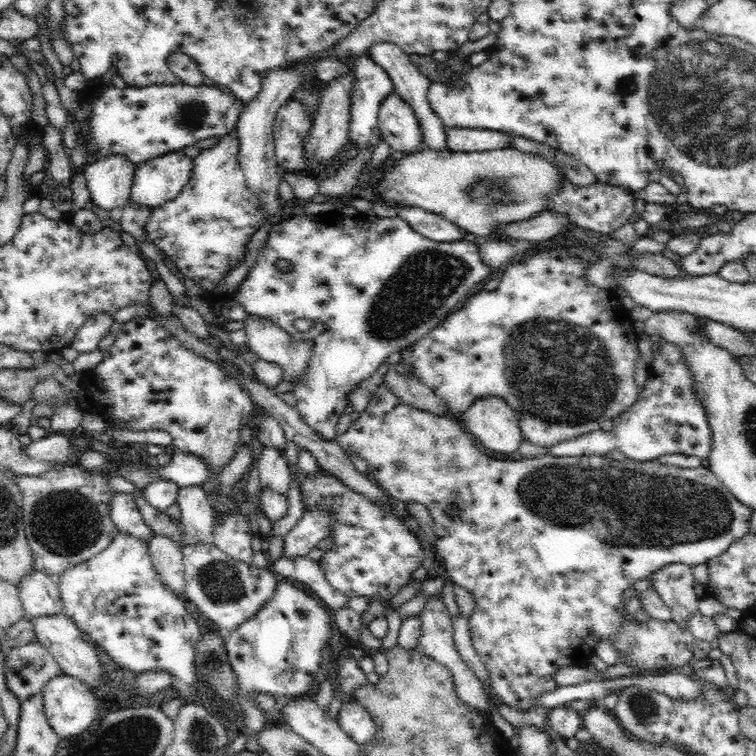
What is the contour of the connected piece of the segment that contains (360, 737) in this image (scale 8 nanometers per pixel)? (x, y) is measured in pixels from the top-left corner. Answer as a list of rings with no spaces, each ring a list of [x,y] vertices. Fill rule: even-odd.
[[[356,700],[344,704],[339,712],[339,727],[359,746],[370,742],[375,735],[373,720],[366,709]]]

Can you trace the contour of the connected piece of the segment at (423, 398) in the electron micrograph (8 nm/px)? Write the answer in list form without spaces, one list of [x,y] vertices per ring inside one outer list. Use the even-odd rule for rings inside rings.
[[[391,367],[382,376],[382,383],[386,389],[390,390],[390,393],[398,397],[398,401],[410,407],[436,416],[446,416],[448,413],[448,409],[438,403],[438,398],[434,397],[432,390],[426,389],[426,386],[409,374],[401,374]]]

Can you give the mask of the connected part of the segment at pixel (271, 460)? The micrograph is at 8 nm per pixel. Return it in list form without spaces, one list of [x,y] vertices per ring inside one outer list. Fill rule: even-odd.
[[[266,448],[262,456],[255,462],[257,464],[260,485],[268,486],[271,490],[280,493],[287,500],[290,488],[291,472],[286,460],[280,457],[280,451]]]

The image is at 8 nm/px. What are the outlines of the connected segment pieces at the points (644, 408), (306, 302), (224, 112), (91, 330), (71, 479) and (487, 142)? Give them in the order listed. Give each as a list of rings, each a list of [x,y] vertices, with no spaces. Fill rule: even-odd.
[[[661,339],[651,346],[652,359],[648,363],[648,376],[637,402],[613,419],[611,432],[590,432],[576,439],[551,447],[549,455],[555,457],[607,456],[613,450],[622,452],[635,462],[650,462],[658,456],[682,454],[708,458],[713,448],[710,425],[703,403],[697,397],[695,380],[680,345]]]
[[[334,210],[328,214],[294,214],[290,218],[272,226],[266,238],[266,243],[259,253],[256,264],[250,268],[248,274],[243,279],[242,284],[240,284],[235,293],[234,300],[240,303],[247,313],[264,317],[276,324],[276,326],[279,326],[284,332],[289,334],[294,344],[298,340],[301,340],[301,342],[311,342],[309,359],[307,360],[308,366],[292,382],[290,391],[296,399],[295,408],[304,422],[310,425],[311,428],[314,428],[314,431],[318,432],[325,440],[334,441],[336,438],[336,425],[349,405],[349,397],[376,372],[380,365],[385,362],[386,358],[392,352],[397,352],[405,346],[411,345],[417,338],[423,337],[424,334],[433,329],[442,319],[445,319],[449,314],[454,312],[454,306],[460,302],[460,298],[464,298],[465,294],[473,294],[486,280],[493,275],[499,274],[501,269],[490,270],[488,265],[482,262],[478,242],[473,243],[466,240],[458,240],[458,242],[434,242],[412,230],[408,222],[402,220],[400,216],[380,218],[372,210],[367,213],[359,213],[354,217],[343,215],[339,210]],[[280,260],[286,260],[290,264],[290,268],[287,271],[278,269],[278,262]],[[298,318],[312,320],[313,324],[311,328],[302,333],[296,331],[292,323],[294,320],[298,320]]]
[[[186,83],[176,86],[127,86],[119,89],[110,86],[94,104],[92,104],[92,118],[90,131],[92,140],[89,144],[90,154],[96,159],[107,154],[124,154],[135,166],[147,158],[154,158],[161,154],[179,151],[179,148],[192,146],[197,140],[210,137],[223,137],[236,129],[242,103],[223,91],[219,86],[188,86]]]
[[[96,314],[86,320],[84,326],[78,328],[74,338],[71,340],[71,347],[78,351],[78,354],[94,352],[98,349],[98,342],[108,334],[112,323],[112,316],[107,314]]]
[[[73,464],[40,476],[17,475],[14,478],[22,491],[23,524],[34,553],[35,570],[56,578],[108,548],[118,532],[110,521],[113,492],[106,486],[105,478],[102,472],[90,473]]]
[[[446,128],[446,142],[452,152],[470,154],[470,152],[490,152],[490,150],[512,150],[512,136],[494,130],[460,130]]]

